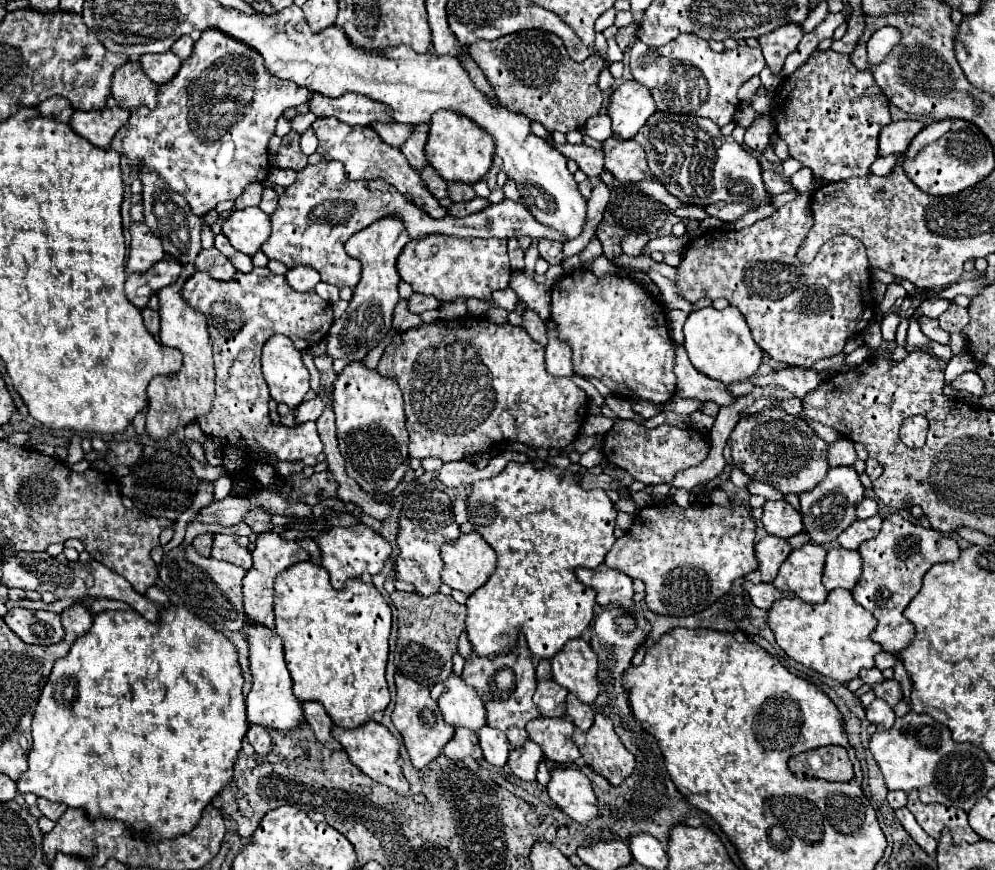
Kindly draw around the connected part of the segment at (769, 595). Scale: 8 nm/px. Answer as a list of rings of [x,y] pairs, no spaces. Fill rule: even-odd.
[[[744,582],[742,588],[750,594],[752,602],[754,602],[758,608],[762,608],[762,610],[768,610],[774,600],[778,600],[778,598],[784,596],[784,592],[780,592],[780,590],[774,588],[772,584],[764,584],[764,582],[758,582],[758,584]]]

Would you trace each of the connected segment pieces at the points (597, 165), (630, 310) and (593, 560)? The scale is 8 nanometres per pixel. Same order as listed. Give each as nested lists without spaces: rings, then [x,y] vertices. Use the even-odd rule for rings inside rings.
[[[556,144],[554,146],[568,158],[568,160],[574,160],[578,164],[578,168],[588,176],[588,178],[594,178],[594,176],[600,176],[600,172],[604,170],[604,152],[602,150],[594,150],[586,144]]]
[[[574,270],[550,290],[552,292],[552,322],[558,328],[558,338],[570,344],[574,356],[574,372],[594,376],[622,398],[642,398],[652,404],[668,402],[676,392],[674,376],[674,342],[666,328],[666,310],[636,280],[628,276],[594,276],[592,270]]]
[[[508,462],[506,468],[494,476],[494,478],[488,478],[488,480],[480,480],[480,482],[474,482],[472,484],[472,494],[468,498],[468,520],[470,524],[474,526],[474,530],[496,550],[498,554],[498,564],[496,564],[496,570],[490,574],[490,578],[486,580],[484,586],[480,586],[466,602],[466,608],[468,608],[468,618],[466,618],[466,634],[476,650],[478,656],[496,656],[496,654],[506,654],[510,652],[514,646],[516,646],[516,636],[518,632],[522,632],[526,636],[526,642],[528,642],[528,648],[532,650],[534,658],[536,660],[542,660],[542,658],[552,658],[568,640],[574,640],[574,638],[580,638],[580,634],[590,626],[592,618],[594,618],[594,606],[596,606],[596,592],[586,588],[580,580],[576,580],[576,574],[574,570],[580,568],[580,566],[586,566],[586,568],[596,568],[604,562],[604,556],[608,554],[608,550],[612,548],[614,544],[614,524],[616,524],[616,510],[614,510],[614,504],[612,500],[608,498],[608,494],[604,490],[584,490],[580,484],[578,484],[578,472],[570,472],[570,470],[560,470],[560,468],[554,468],[554,466],[544,466],[544,468],[534,468],[532,464],[518,464],[518,462]]]

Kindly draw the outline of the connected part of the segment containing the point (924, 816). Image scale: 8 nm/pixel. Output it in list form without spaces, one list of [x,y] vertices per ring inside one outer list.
[[[918,792],[908,794],[906,808],[914,814],[916,822],[926,830],[932,838],[940,838],[942,828],[950,828],[954,844],[960,842],[978,842],[978,834],[968,826],[966,812],[962,808],[954,806],[942,806],[942,804],[922,804],[918,800]]]

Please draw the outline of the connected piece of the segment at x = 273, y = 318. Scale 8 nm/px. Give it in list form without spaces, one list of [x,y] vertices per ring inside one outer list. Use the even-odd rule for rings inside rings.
[[[252,268],[252,272],[236,272],[232,280],[228,282],[218,282],[206,272],[196,272],[186,284],[184,284],[184,300],[202,314],[208,316],[210,320],[210,340],[214,346],[214,362],[216,362],[216,398],[212,402],[212,408],[206,416],[198,416],[198,426],[204,434],[220,438],[224,446],[234,446],[244,458],[260,454],[260,450],[274,452],[278,460],[288,460],[296,462],[302,460],[304,456],[317,456],[322,452],[322,442],[317,431],[316,423],[313,421],[295,427],[276,425],[268,416],[268,386],[262,380],[262,370],[260,370],[260,352],[264,342],[274,336],[274,334],[284,334],[290,336],[290,340],[296,344],[298,350],[306,350],[318,342],[322,342],[328,336],[328,330],[334,322],[332,316],[332,306],[322,300],[314,290],[310,292],[296,292],[288,286],[284,276],[272,274],[268,268]]]

